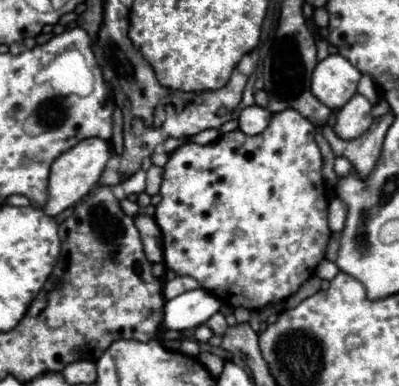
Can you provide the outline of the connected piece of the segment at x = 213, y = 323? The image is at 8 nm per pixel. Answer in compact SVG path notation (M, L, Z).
M216 313L216 315L212 315L208 321L206 321L206 325L216 333L216 335L222 335L224 331L226 331L226 319L224 319L224 315L222 313Z

